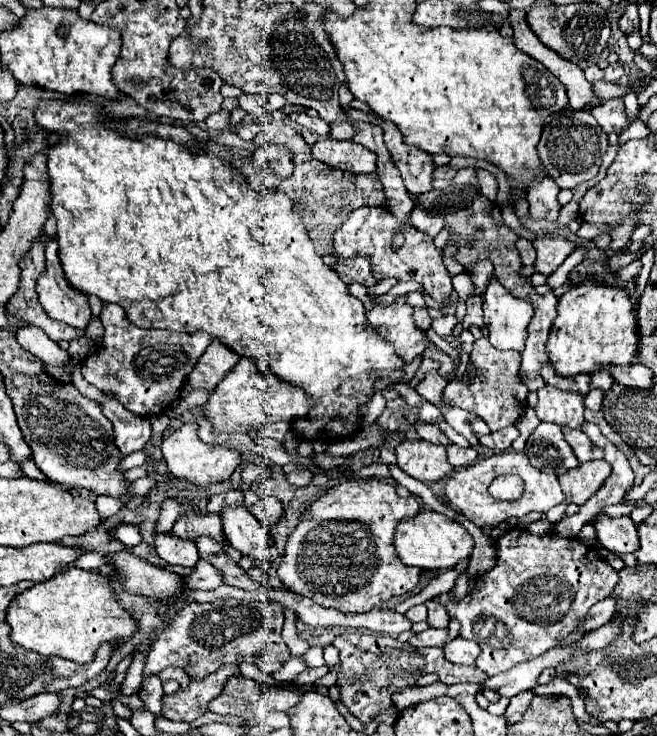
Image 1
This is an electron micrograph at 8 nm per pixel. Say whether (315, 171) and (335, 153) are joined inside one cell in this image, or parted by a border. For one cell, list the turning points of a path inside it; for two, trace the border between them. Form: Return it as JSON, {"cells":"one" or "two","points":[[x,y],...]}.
{"cells":"two","points":[[311,147],[314,159],[324,163],[324,165],[328,165],[332,169],[339,169],[341,172],[351,173],[352,175],[376,172]]}

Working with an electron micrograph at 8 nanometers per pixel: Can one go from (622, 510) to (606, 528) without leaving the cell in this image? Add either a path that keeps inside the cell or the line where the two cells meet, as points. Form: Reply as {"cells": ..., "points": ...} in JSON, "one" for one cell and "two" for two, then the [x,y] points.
{"cells":"two","points":[[599,516],[608,516],[611,518],[630,516]]}

